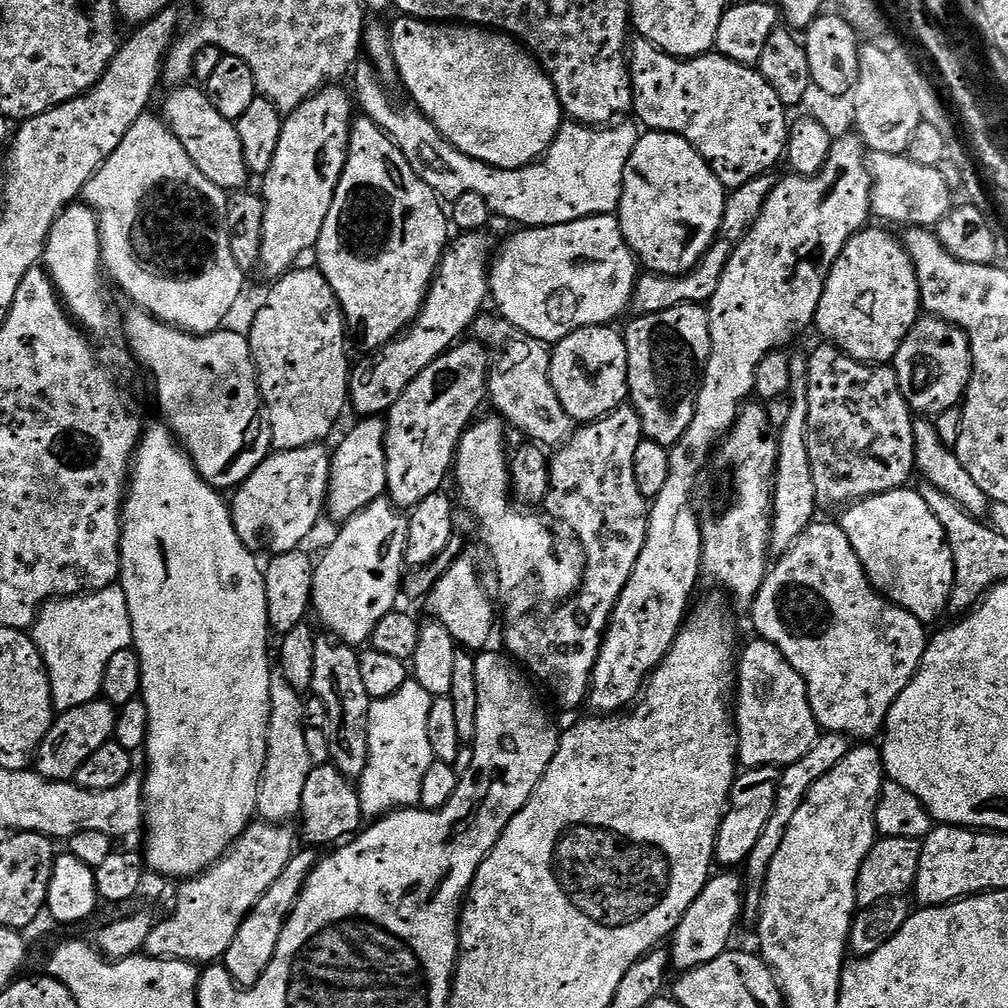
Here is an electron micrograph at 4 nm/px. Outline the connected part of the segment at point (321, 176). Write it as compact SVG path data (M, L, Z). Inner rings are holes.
M329 86L320 89L312 99L302 106L287 113L282 134L278 138L278 150L274 150L274 162L270 162L270 170L262 178L264 192L264 237L260 251L259 271L264 271L271 278L285 276L293 271L296 259L303 252L311 253L322 234L322 226L326 222L326 214L330 214L330 202L334 202L336 187L340 181L342 170L348 161L348 143L352 137L352 121L354 119L354 100L340 89L340 86Z

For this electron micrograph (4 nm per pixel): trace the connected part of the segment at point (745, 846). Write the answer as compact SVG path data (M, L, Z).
M779 767L750 768L741 771L732 783L732 794L728 797L728 806L723 820L720 821L720 832L716 835L715 863L724 870L736 870L747 861L750 850L758 846L770 814L774 814L776 787L780 784Z

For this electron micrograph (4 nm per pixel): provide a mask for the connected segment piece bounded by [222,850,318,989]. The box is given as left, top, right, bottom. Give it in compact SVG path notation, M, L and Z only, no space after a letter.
M300 850L292 857L292 861L282 870L278 876L278 882L258 898L254 910L238 926L238 934L234 934L234 942L230 942L230 950L222 957L222 966L230 974L230 978L237 986L253 988L266 974L270 962L274 958L274 950L278 950L278 938L282 938L282 930L288 921L288 915L296 909L296 901L300 898L300 893L304 891L304 885L308 883L308 876L318 863L318 856L315 851Z

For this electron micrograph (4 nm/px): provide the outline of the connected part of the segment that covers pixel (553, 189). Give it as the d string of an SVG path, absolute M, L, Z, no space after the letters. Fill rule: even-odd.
M369 61L357 63L352 72L353 78L356 88L354 98L361 113L388 133L410 162L411 169L443 201L454 201L462 194L480 194L494 214L500 215L501 212L506 219L513 220L516 226L524 228L545 228L587 216L606 216L619 209L626 162L642 135L635 123L620 122L615 126L561 123L554 142L541 159L527 168L508 171L462 154L419 109L410 106L402 110L394 108L386 92L388 90ZM500 180L506 180L507 185L498 187Z

